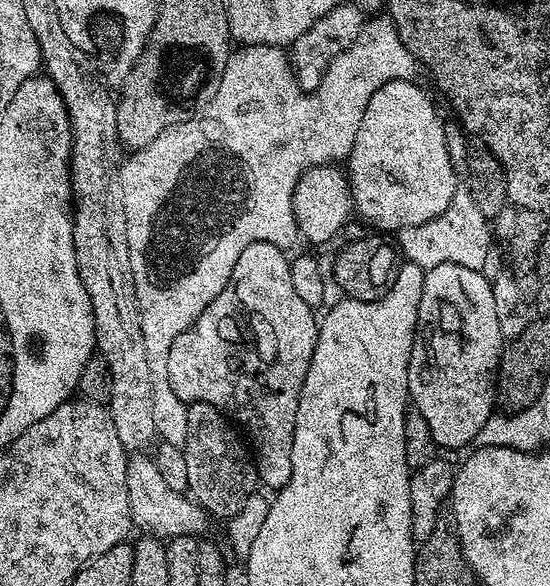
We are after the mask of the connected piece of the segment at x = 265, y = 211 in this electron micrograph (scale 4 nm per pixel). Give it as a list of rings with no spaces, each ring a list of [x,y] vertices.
[[[389,16],[382,18],[372,17],[365,23],[359,38],[342,54],[336,56],[331,62],[320,84],[313,92],[307,92],[299,86],[291,66],[291,59],[277,46],[242,46],[231,53],[228,64],[224,68],[224,76],[218,85],[216,96],[210,101],[204,113],[193,124],[178,126],[175,130],[161,134],[152,144],[143,150],[135,150],[129,155],[130,159],[123,161],[120,166],[122,175],[122,191],[124,192],[124,216],[128,216],[128,256],[132,256],[132,276],[136,284],[136,300],[140,304],[140,320],[144,332],[144,348],[148,348],[148,368],[152,368],[152,388],[154,389],[154,429],[157,437],[168,444],[183,447],[188,440],[188,412],[187,403],[181,402],[172,392],[172,384],[168,380],[168,352],[172,348],[172,340],[180,336],[180,332],[187,330],[198,317],[224,292],[228,280],[234,271],[236,260],[248,244],[267,242],[276,244],[284,251],[289,251],[290,246],[300,242],[298,221],[294,215],[294,189],[305,170],[313,166],[328,166],[342,164],[349,159],[352,144],[356,140],[356,132],[360,128],[360,120],[364,120],[364,112],[368,108],[368,100],[382,86],[389,82],[407,81],[413,79],[416,60],[412,52],[400,40],[394,27],[394,21]]]

